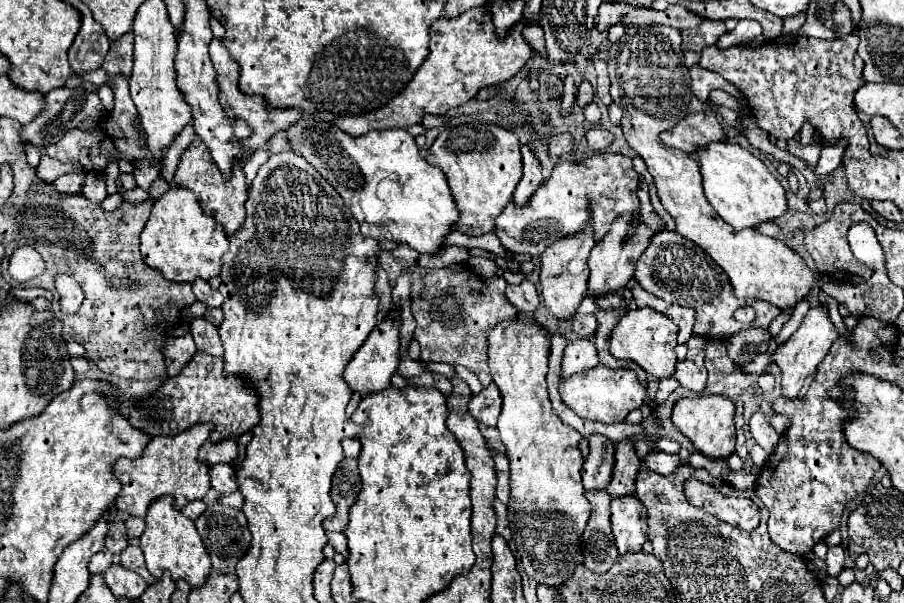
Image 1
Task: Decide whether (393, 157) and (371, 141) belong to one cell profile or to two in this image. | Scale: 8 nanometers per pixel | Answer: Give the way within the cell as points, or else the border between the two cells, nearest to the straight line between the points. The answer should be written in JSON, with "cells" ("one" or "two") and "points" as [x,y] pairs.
{"cells":"one","points":[[385,146]]}

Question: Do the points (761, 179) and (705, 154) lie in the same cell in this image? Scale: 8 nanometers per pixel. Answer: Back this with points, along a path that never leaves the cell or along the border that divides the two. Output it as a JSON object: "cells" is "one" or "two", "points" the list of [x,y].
{"cells":"one","points":[[745,175]]}

